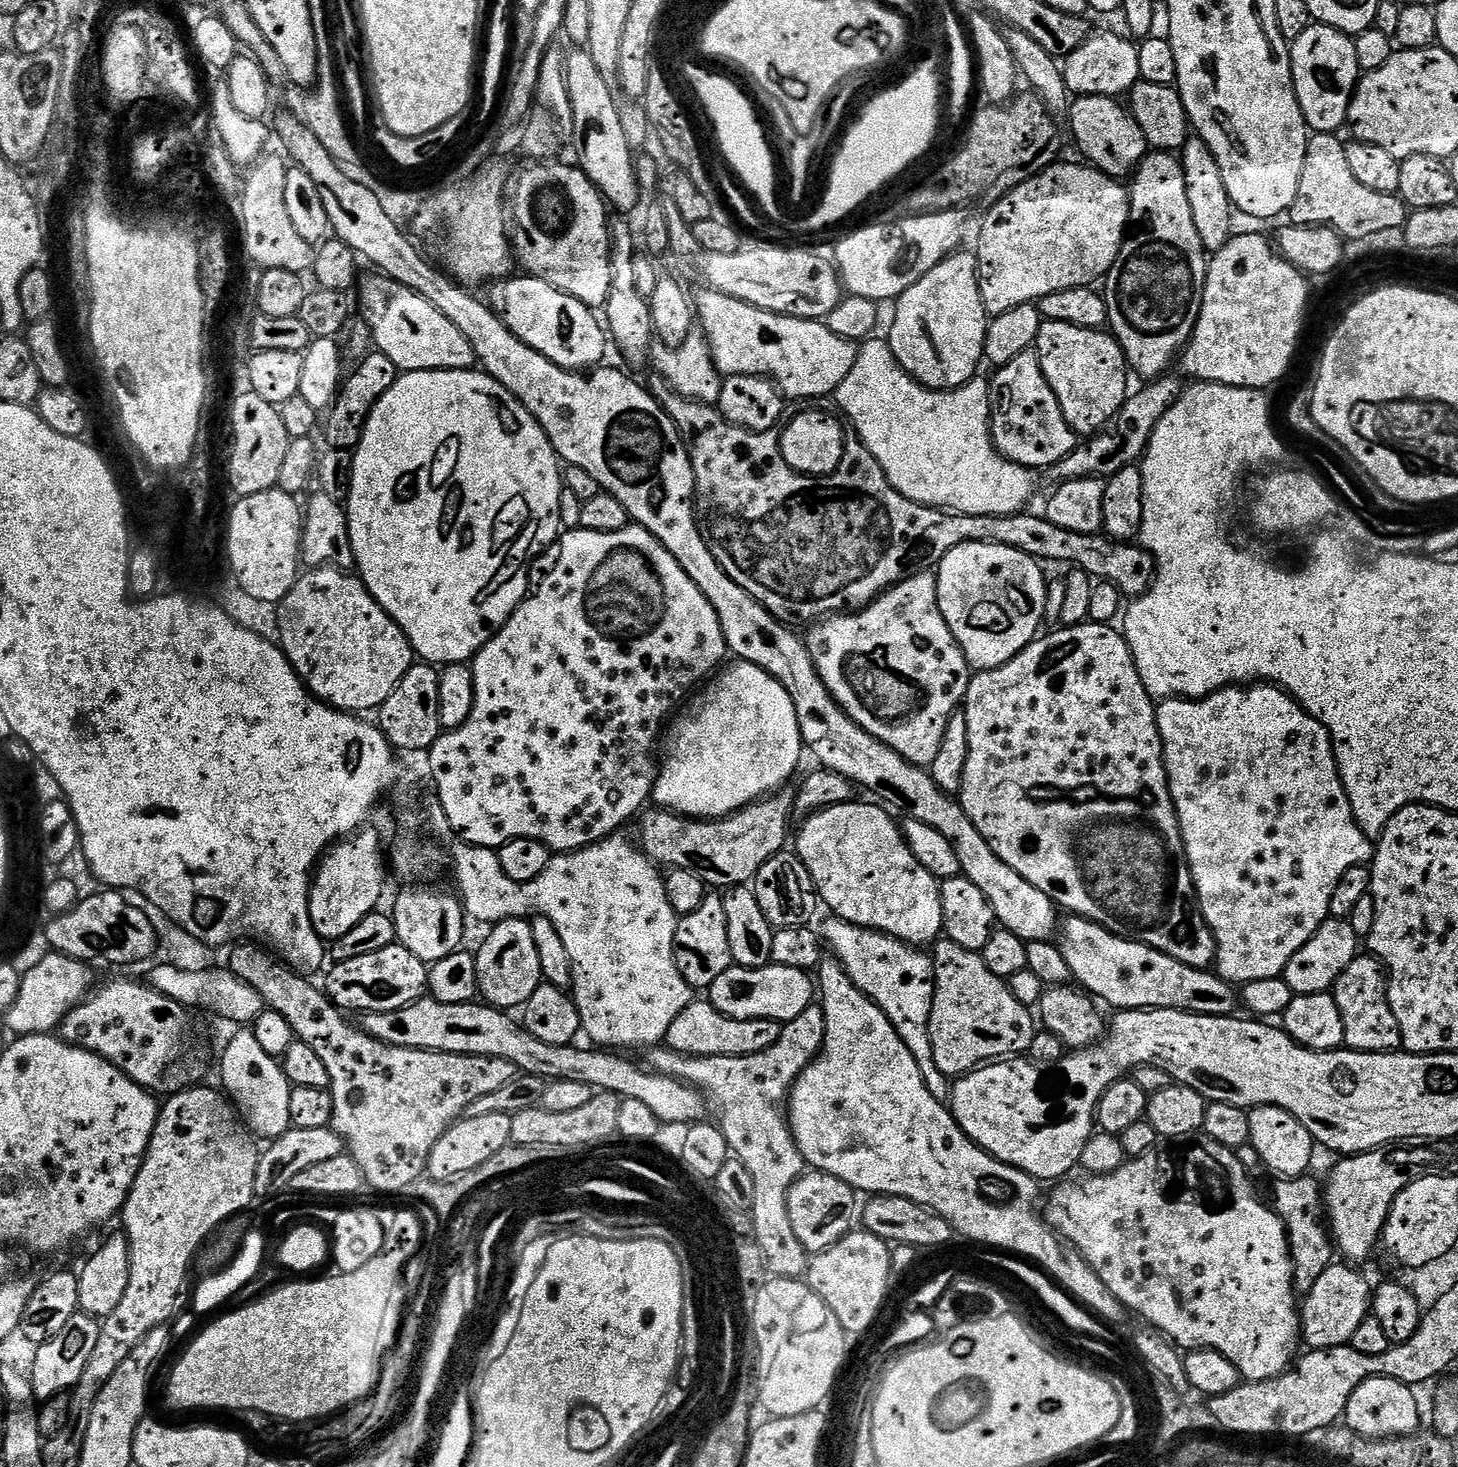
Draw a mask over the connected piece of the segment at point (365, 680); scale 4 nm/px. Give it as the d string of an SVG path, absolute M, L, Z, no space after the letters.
M335 566L308 568L297 576L296 585L278 605L276 620L280 623L278 643L296 669L309 692L318 700L353 714L375 713L394 694L398 682L412 669L414 653L406 634L382 610L379 602L366 590L359 575L349 574Z

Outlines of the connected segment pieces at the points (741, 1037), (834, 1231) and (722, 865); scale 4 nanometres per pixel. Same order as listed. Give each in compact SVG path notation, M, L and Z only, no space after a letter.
M701 998L686 1006L670 1025L667 1047L683 1056L749 1056L758 1054L774 1042L782 1027L779 1020L735 1020L722 1014L707 999Z
M805 1171L794 1182L788 1195L788 1213L790 1223L794 1225L794 1234L798 1234L798 1242L810 1254L830 1250L830 1246L837 1244L840 1239L853 1231L858 1220L858 1193L855 1188L842 1182L842 1178L834 1178L834 1174Z
M785 786L719 820L698 820L667 810L645 811L638 844L644 855L657 865L694 870L705 885L716 887L713 889L748 886L755 881L764 863L785 847L788 819L793 819L796 807L796 793L795 787Z

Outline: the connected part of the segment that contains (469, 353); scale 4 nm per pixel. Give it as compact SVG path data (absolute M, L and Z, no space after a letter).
M372 274L359 281L358 292L360 288L360 300L358 296L358 308L364 311L364 320L368 323L366 327L367 335L374 345L375 351L386 354L394 366L400 368L401 373L405 372L453 372L459 368L465 370L471 369L477 363L474 354L474 346L470 346L470 338L434 306L434 302L426 302L422 294L402 286L397 280L392 280L383 274Z

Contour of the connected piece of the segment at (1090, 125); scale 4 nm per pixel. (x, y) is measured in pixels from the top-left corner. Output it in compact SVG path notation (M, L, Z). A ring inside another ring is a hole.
M1081 96L1070 104L1072 136L1084 151L1083 159L1113 178L1128 178L1150 151L1142 127L1119 99L1110 96ZM1125 176L1125 177L1124 177Z

